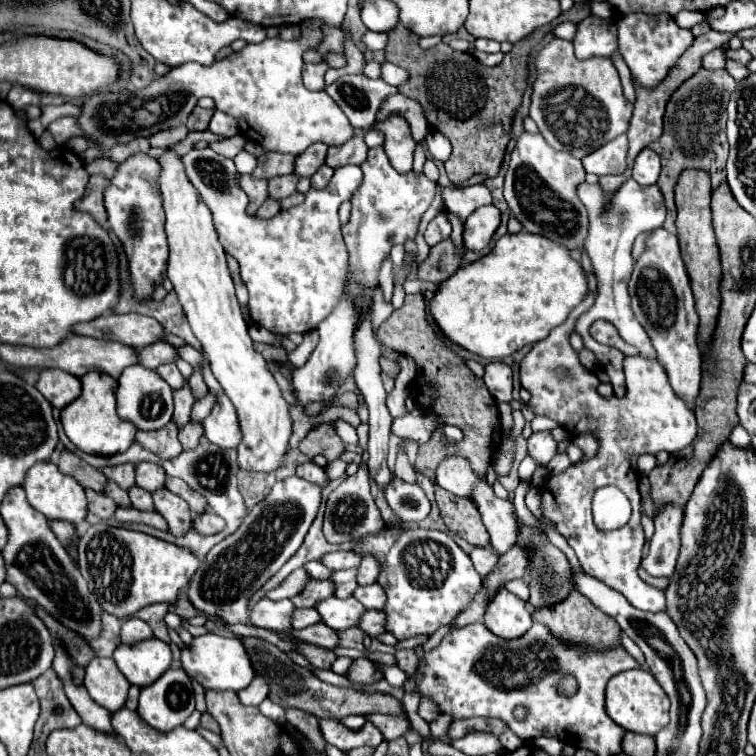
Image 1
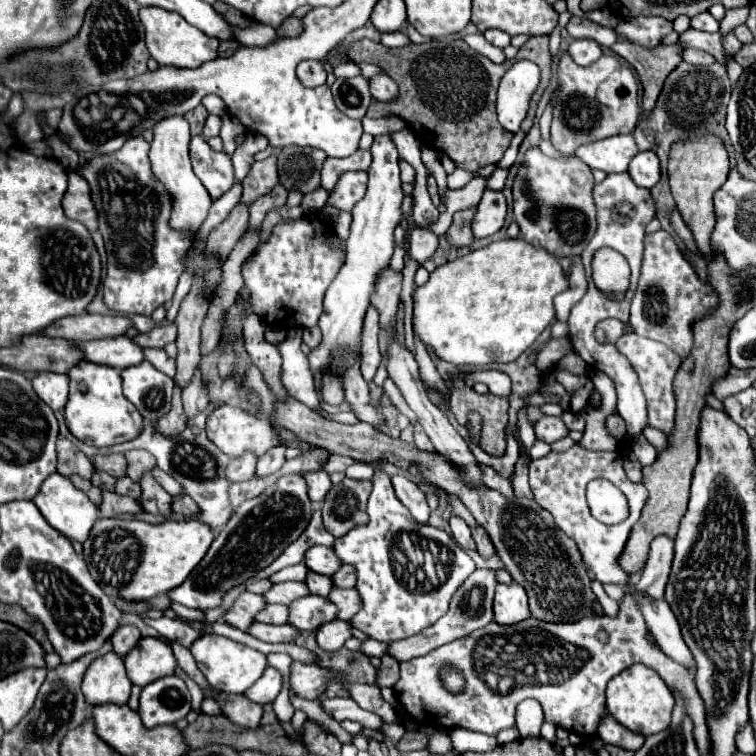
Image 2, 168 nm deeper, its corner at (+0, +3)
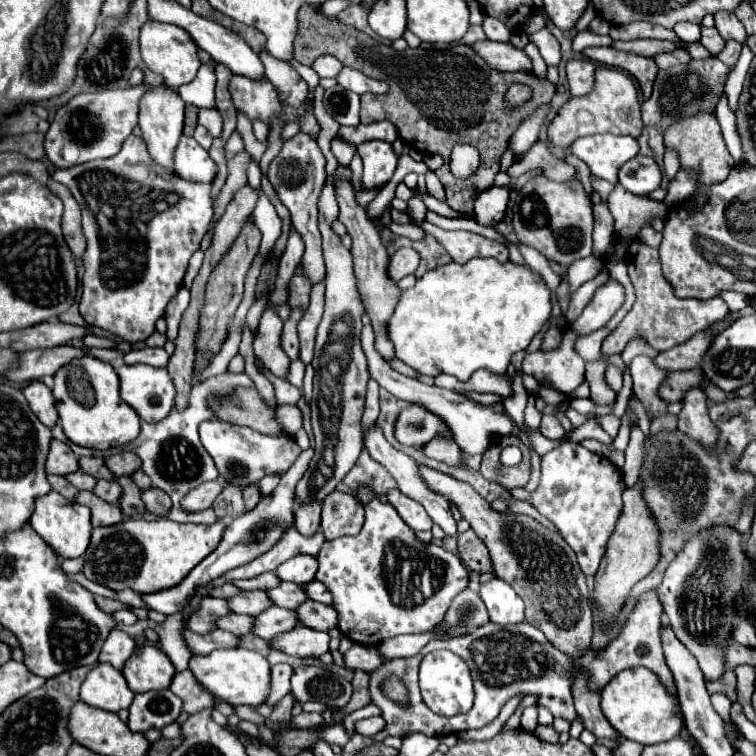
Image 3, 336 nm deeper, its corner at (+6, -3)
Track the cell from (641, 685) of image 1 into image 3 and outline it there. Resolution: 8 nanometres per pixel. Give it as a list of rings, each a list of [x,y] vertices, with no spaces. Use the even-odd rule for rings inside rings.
[[[629,668],[619,672],[601,690],[601,710],[619,736],[635,740],[643,746],[673,740],[683,728],[683,716],[679,712],[677,700],[673,700],[661,680],[647,668]]]

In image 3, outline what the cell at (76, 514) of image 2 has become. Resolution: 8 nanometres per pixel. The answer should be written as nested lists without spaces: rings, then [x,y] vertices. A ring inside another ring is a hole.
[[[49,492],[35,500],[35,512],[31,516],[33,530],[49,544],[59,558],[79,558],[85,554],[91,538],[91,516],[89,508],[65,500],[57,492]]]

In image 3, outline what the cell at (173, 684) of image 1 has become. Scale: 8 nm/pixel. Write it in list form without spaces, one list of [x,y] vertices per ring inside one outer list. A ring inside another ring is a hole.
[[[151,690],[135,694],[129,706],[127,726],[131,732],[147,732],[149,728],[161,730],[175,722],[181,712],[181,700],[171,690]]]

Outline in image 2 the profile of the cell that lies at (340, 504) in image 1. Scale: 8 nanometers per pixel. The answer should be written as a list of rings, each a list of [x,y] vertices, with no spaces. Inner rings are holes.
[[[351,480],[335,484],[323,502],[323,526],[335,536],[347,534],[355,526],[367,524],[367,498],[371,480]]]

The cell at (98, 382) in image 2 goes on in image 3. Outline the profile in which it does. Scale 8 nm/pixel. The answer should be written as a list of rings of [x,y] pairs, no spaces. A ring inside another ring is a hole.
[[[83,356],[61,366],[55,372],[53,396],[57,396],[59,426],[73,444],[107,450],[113,446],[129,444],[139,436],[141,420],[137,412],[121,400],[119,376],[109,362]]]

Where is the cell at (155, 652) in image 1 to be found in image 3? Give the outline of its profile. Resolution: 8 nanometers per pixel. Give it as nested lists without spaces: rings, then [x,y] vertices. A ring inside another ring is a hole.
[[[137,646],[133,656],[125,662],[123,676],[135,694],[161,690],[169,688],[175,676],[175,666],[163,650],[155,646]]]

